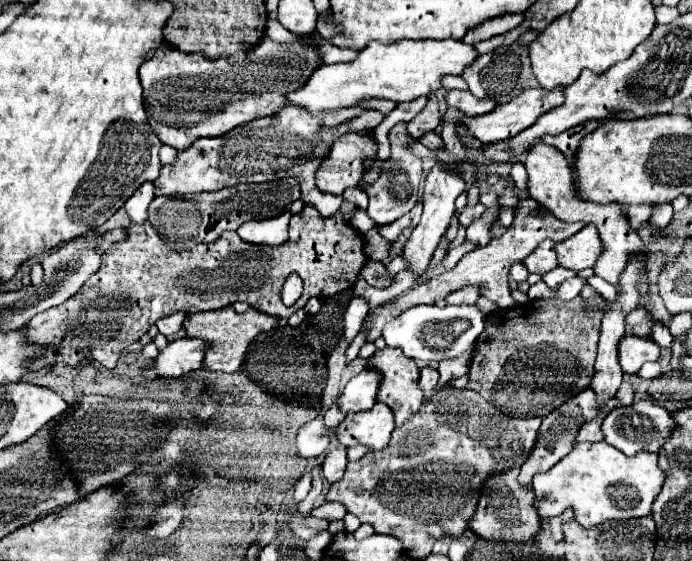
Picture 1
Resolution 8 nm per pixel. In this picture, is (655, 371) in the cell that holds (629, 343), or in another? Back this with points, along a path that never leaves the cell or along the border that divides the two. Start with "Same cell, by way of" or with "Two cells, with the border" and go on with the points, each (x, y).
Two cells, with the border (637, 374), (637, 371), (639, 371), (639, 369), (642, 369), (642, 366), (646, 364), (646, 362), (655, 362), (659, 360)

